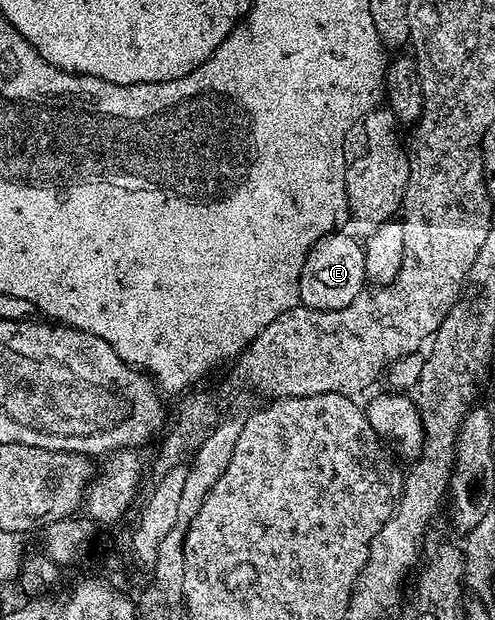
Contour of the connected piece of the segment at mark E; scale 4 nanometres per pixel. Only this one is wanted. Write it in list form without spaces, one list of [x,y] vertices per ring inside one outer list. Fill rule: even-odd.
[[[333,232],[320,238],[310,248],[302,264],[300,300],[312,310],[337,310],[346,308],[360,290],[365,289],[364,248],[345,232]]]

